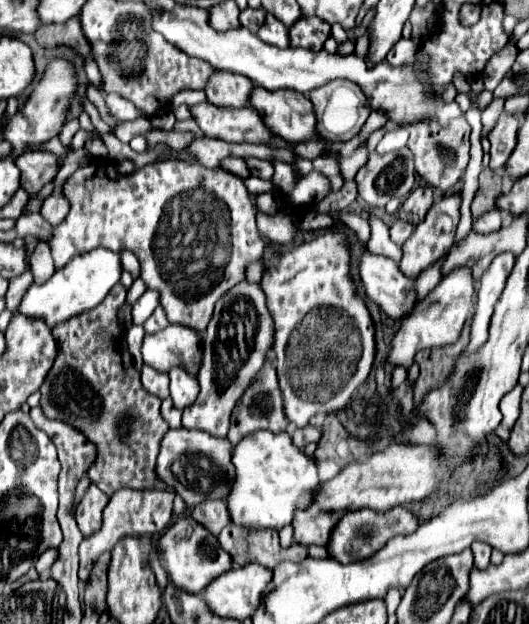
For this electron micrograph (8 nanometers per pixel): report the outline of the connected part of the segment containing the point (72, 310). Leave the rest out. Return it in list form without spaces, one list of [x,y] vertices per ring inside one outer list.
[[[101,246],[93,248],[89,252],[75,256],[69,262],[69,266],[57,270],[45,284],[41,286],[31,284],[31,288],[21,300],[19,310],[35,318],[45,318],[49,326],[55,326],[57,322],[63,322],[71,316],[77,316],[81,312],[95,308],[107,296],[107,292],[121,280],[121,272],[123,272],[123,266],[121,266],[119,254],[113,254],[111,250]]]

